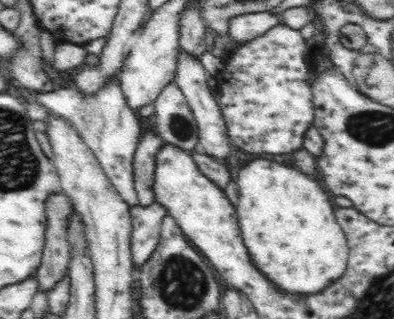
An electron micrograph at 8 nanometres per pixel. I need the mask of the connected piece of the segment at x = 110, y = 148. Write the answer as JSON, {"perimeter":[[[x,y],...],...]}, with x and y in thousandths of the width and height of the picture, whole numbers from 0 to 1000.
{"perimeter":[[[292,226],[239,292],[216,292],[190,263],[168,263],[147,279],[127,270],[109,279],[76,279],[48,270],[48,263],[41,266],[53,292],[53,310],[69,326],[74,320],[76,326],[99,326],[185,386],[218,461],[236,473],[239,495],[246,495],[249,514],[266,536],[266,552],[277,558],[282,583],[335,652],[353,643],[332,508],[338,508],[345,464],[355,451],[358,389],[353,389],[353,370],[320,326],[315,295],[299,276],[305,266],[299,248],[302,229]]]}

